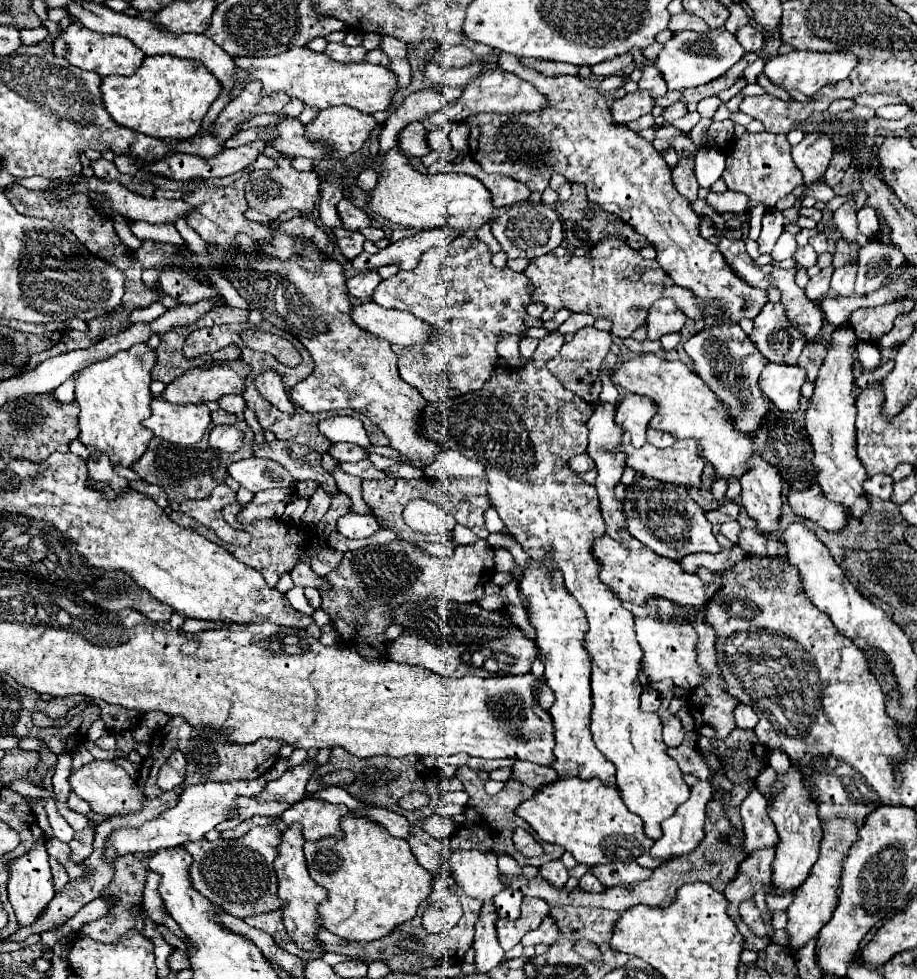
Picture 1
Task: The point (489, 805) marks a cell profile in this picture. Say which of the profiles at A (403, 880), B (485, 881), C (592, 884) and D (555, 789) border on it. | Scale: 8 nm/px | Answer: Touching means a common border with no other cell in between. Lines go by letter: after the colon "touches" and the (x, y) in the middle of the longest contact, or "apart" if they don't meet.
A: apart
B: touches (484, 850)
C: apart
D: touches (524, 801)

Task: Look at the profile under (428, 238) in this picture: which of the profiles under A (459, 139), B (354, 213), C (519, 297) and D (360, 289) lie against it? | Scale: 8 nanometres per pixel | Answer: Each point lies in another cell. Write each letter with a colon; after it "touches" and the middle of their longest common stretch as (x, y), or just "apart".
A: apart
B: apart
C: touches (428, 250)
D: touches (366, 270)

